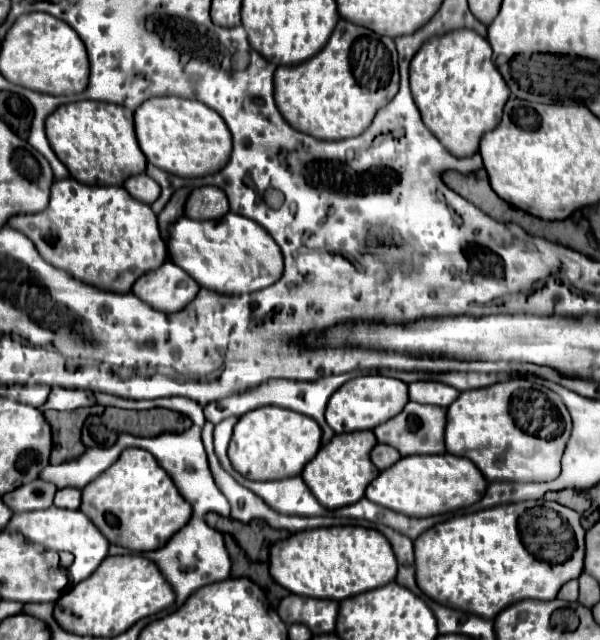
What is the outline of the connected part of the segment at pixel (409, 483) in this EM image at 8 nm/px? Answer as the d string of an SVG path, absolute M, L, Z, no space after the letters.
M436 454L436 456L406 456L400 458L394 466L380 472L374 482L366 488L366 498L394 512L410 514L416 518L446 514L452 510L468 508L486 492L488 480L468 458L454 454Z

